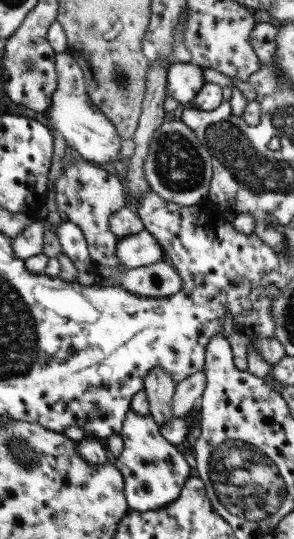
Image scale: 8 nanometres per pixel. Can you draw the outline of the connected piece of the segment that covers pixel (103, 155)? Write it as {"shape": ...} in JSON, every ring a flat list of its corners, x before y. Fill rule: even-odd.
{"shape":[[63,51,54,52,53,67,57,73,57,86,55,86,56,90,51,96,51,104,48,108,49,125,63,137,65,145,71,148,74,156,97,164,121,160,119,157,121,139,117,137,113,123,89,100,80,65,77,65,71,55]]}

